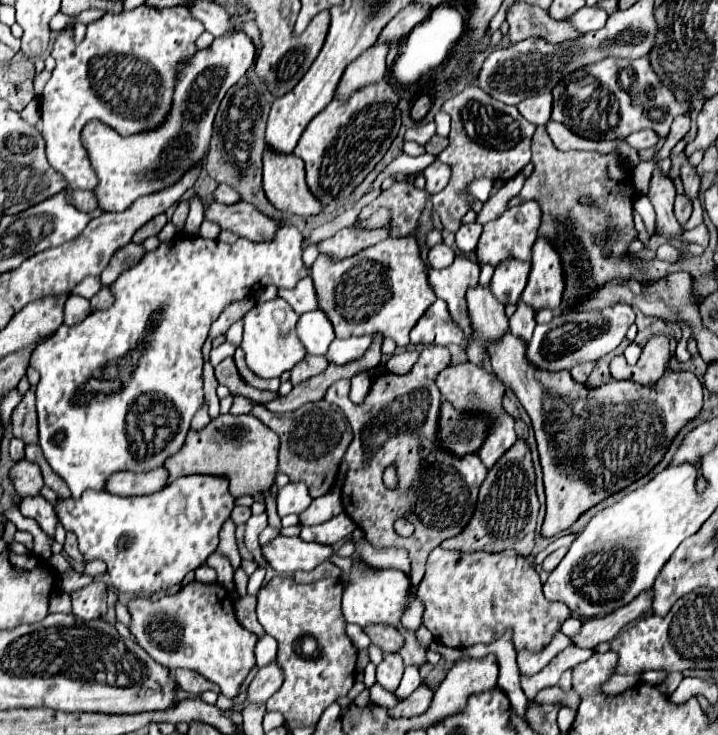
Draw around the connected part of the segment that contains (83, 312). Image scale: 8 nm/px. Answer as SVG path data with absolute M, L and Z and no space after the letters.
M72 295L72 297L68 297L68 301L66 301L66 305L64 305L64 321L70 325L74 325L74 323L78 323L78 321L82 321L86 315L90 313L90 303L84 299L84 297L80 297L80 295Z

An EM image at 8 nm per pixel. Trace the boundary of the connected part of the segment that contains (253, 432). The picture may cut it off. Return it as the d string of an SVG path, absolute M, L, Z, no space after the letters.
M218 415L214 421L208 423L208 427L190 431L186 437L186 445L174 457L170 457L164 467L170 471L170 481L190 473L228 475L230 493L234 493L234 497L262 495L276 481L278 435L252 415Z

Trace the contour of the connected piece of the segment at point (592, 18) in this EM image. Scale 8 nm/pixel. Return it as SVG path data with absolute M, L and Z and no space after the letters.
M582 7L578 9L572 17L568 17L566 21L572 23L572 27L580 33L588 33L588 31L596 31L600 29L604 23L606 23L606 17L608 13L604 9L598 9L598 7Z

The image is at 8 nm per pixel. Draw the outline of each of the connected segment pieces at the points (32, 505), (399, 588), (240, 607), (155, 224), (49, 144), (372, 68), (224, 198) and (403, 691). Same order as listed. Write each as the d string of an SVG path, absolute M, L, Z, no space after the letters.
M34 495L34 497L24 497L20 501L20 513L24 517L32 517L38 521L38 525L50 535L54 537L54 527L56 527L56 513L54 507L42 497L42 495Z
M380 569L374 573L358 573L352 571L352 581L342 595L342 615L348 623L356 623L360 627L382 623L382 625L398 625L402 613L410 603L412 583L404 571L398 569Z
M246 595L246 597L240 597L234 605L236 609L236 619L240 625L244 625L244 629L256 633L258 637L262 637L266 631L262 629L262 625L258 623L256 619L256 597L254 595Z
M160 213L160 215L156 215L154 219L150 219L144 227L140 227L136 233L134 233L134 237L132 237L132 241L134 243L142 243L146 237L150 237L150 235L156 235L164 225L166 225L166 213Z
M140 5L132 11L124 9L122 13L104 13L100 19L88 23L86 37L80 45L72 45L72 25L68 25L52 45L52 57L56 59L56 67L52 71L50 81L44 87L40 97L42 109L42 135L46 141L46 159L56 171L61 173L71 189L92 190L98 184L95 171L88 163L86 149L80 143L82 125L90 119L102 119L112 129L118 129L122 135L138 133L142 129L150 129L166 117L166 109L170 107L172 87L174 87L174 65L196 53L194 41L204 31L202 21L190 17L188 9L182 5L176 7L148 7Z
M374 45L366 53L362 53L358 59L354 59L346 67L346 71L336 87L334 97L338 101L346 103L350 99L350 95L356 93L358 89L362 89L370 83L382 81L386 75L386 53L388 53L388 45Z
M220 183L220 185L214 189L212 197L214 197L216 201L220 201L220 203L226 203L226 205L230 205L230 203L234 203L234 201L240 201L238 193L234 193L234 189L226 187L224 183Z
M415 666L406 667L400 685L395 691L396 696L400 701L406 699L406 697L408 697L421 682L422 680L418 669Z

